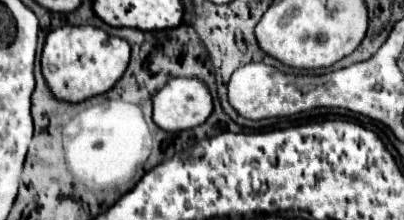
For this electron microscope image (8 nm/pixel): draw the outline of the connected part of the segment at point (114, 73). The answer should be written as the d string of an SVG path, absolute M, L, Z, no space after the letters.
M64 25L48 33L42 51L42 75L50 93L58 101L80 103L94 95L106 93L122 77L128 67L130 45L124 39L108 37L96 27Z

